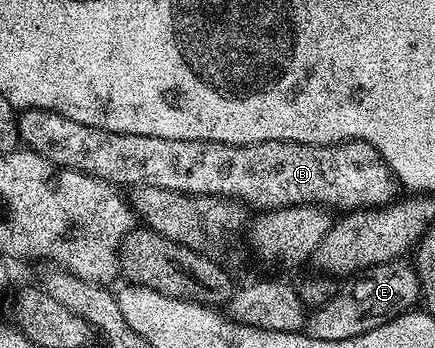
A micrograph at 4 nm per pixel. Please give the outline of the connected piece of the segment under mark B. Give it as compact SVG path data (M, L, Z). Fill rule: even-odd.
M23 109L17 114L18 140L25 148L30 149L36 155L48 159L53 165L59 165L62 169L75 169L81 173L87 173L93 177L99 177L105 181L111 181L119 187L141 187L151 185L177 193L207 193L213 197L233 197L255 210L283 209L285 205L321 205L331 207L333 210L349 211L355 209L368 209L374 206L387 205L395 200L396 182L393 173L382 161L382 156L363 141L343 141L340 145L309 145L308 143L292 143L291 141L265 141L264 143L252 143L251 145L229 145L228 143L216 143L215 141L185 141L184 139L160 139L148 135L132 135L131 133L117 133L100 127L92 127L84 123L76 123L76 119L68 119L59 113L50 113L47 109Z

